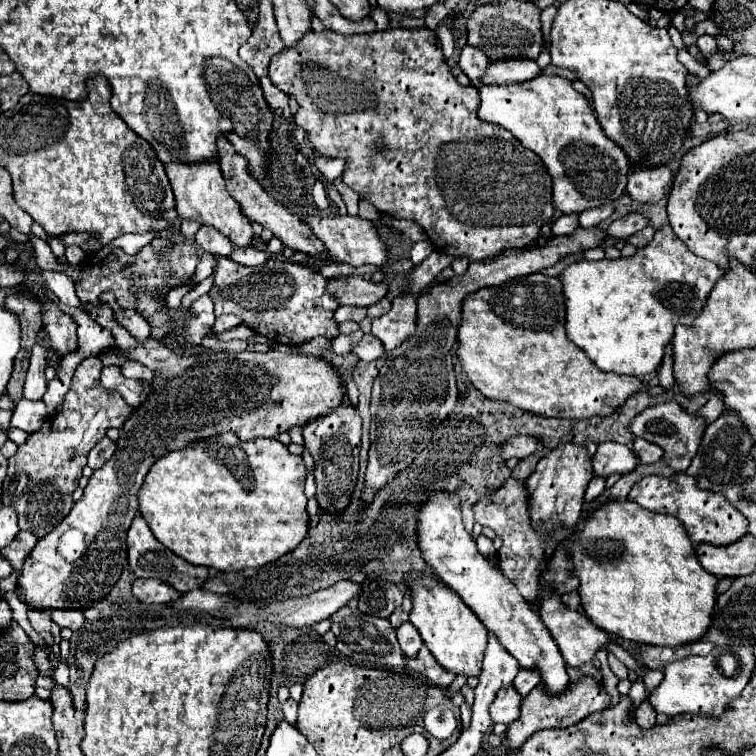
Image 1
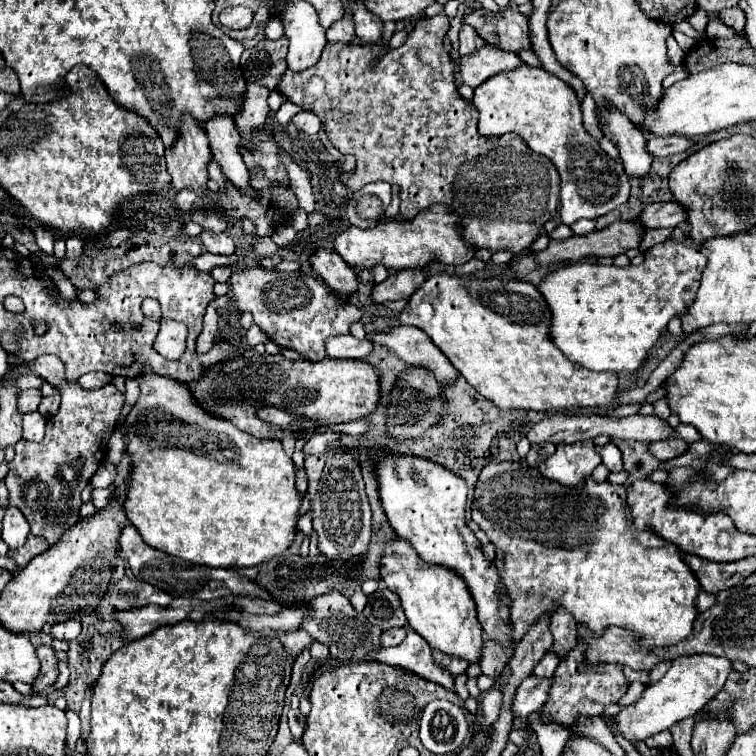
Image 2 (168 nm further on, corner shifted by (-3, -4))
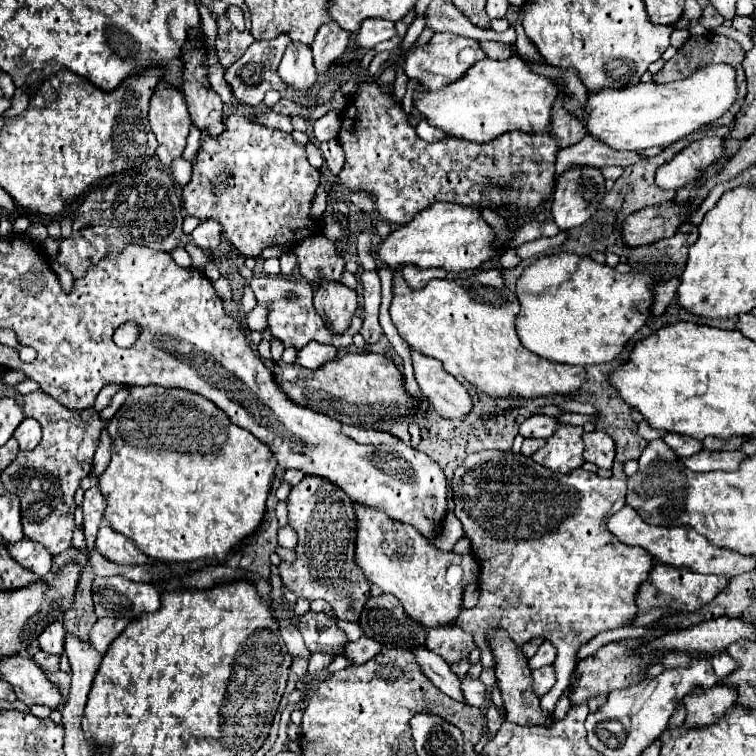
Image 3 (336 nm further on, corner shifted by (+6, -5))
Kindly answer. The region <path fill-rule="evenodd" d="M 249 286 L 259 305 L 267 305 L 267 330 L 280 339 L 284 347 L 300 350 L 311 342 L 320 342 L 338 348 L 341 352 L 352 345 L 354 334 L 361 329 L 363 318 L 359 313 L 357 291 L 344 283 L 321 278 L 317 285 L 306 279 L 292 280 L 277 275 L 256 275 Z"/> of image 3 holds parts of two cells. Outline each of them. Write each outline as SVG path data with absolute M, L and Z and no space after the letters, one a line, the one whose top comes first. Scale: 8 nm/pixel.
M256 275L249 281L249 286L259 305L267 305L267 330L272 337L280 339L284 347L294 347L300 350L311 342L320 342L338 348L341 352L344 348L352 345L354 334L361 329L363 318L358 314L351 319L350 325L346 331L334 334L318 312L314 310L313 296L315 293L314 285L306 279L292 280L289 278L278 277L277 275Z
M321 278L319 284L314 285L313 306L318 315L324 319L326 326L334 334L342 333L348 329L351 319L359 313L359 299L357 291L346 287L344 283L334 282L331 279Z

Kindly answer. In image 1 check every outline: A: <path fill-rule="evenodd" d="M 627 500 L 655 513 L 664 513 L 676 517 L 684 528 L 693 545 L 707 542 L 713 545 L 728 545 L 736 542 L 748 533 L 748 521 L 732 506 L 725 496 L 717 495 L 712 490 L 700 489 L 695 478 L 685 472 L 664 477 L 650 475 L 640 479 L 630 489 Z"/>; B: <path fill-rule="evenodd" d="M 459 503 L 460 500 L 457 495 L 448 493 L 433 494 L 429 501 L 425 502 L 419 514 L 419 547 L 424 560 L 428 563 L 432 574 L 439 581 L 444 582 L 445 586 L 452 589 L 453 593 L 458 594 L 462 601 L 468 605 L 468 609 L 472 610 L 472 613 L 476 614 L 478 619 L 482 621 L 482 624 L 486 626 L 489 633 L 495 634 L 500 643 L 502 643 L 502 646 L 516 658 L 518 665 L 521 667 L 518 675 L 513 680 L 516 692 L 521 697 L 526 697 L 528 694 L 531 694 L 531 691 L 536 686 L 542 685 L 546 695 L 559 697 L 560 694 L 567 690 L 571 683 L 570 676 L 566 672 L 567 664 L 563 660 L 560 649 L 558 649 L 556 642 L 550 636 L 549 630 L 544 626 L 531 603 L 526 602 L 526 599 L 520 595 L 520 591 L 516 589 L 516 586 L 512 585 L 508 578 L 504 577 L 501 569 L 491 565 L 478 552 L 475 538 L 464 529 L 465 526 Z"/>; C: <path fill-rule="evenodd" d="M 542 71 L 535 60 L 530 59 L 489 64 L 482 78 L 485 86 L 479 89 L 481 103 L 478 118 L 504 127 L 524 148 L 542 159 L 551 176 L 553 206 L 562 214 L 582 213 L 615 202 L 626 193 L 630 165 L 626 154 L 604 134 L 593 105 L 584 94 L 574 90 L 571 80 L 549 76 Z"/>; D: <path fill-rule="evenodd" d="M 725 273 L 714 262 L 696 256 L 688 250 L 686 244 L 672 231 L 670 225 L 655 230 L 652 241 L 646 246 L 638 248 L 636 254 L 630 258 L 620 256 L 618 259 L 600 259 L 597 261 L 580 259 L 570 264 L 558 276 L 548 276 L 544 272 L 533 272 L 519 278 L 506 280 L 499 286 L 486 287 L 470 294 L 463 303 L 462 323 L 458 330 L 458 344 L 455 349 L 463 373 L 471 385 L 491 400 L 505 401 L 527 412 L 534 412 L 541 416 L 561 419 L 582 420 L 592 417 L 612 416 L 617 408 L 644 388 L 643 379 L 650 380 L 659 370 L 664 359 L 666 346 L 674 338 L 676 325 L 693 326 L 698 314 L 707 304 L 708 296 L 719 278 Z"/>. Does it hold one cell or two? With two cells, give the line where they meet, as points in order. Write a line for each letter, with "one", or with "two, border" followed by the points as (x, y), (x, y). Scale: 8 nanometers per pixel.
A: one
B: two, border (521, 668), (534, 669), (539, 674), (541, 684)
C: two, border (541, 73), (527, 81), (485, 85)
D: two, border (559, 275), (565, 305), (565, 335), (600, 369), (642, 379)

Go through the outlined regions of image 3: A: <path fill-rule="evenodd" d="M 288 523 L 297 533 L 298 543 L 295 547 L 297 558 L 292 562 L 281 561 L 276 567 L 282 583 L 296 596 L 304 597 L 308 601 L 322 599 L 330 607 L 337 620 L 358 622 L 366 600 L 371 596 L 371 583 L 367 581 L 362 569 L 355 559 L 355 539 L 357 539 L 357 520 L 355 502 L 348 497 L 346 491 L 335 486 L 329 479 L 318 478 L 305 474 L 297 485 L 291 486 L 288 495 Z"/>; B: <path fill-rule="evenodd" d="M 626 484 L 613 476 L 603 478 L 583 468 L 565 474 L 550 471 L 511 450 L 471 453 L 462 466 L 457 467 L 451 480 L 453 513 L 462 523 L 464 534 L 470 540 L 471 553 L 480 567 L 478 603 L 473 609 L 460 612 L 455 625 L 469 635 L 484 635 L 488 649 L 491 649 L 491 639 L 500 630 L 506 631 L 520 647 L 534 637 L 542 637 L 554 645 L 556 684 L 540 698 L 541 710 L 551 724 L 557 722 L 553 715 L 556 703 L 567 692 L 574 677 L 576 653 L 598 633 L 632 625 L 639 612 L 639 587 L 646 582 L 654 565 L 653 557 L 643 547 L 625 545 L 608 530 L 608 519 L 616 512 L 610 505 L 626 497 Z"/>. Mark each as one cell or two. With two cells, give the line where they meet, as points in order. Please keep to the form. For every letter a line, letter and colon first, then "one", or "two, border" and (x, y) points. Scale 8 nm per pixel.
A: one
B: one

